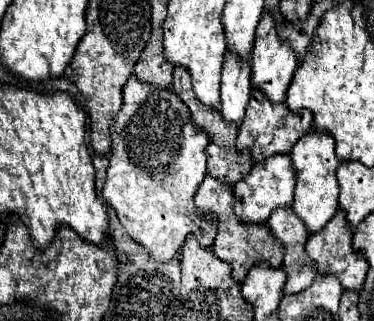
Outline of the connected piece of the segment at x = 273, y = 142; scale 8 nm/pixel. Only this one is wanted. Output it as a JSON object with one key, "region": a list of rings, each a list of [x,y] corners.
{"region":[[[257,92],[251,94],[247,114],[243,124],[239,126],[239,136],[237,136],[237,150],[249,150],[253,162],[263,162],[269,156],[275,154],[289,154],[291,148],[301,140],[307,132],[313,128],[313,114],[309,110],[301,110],[297,114],[291,114],[285,104],[269,104],[265,96],[257,96]]]}

